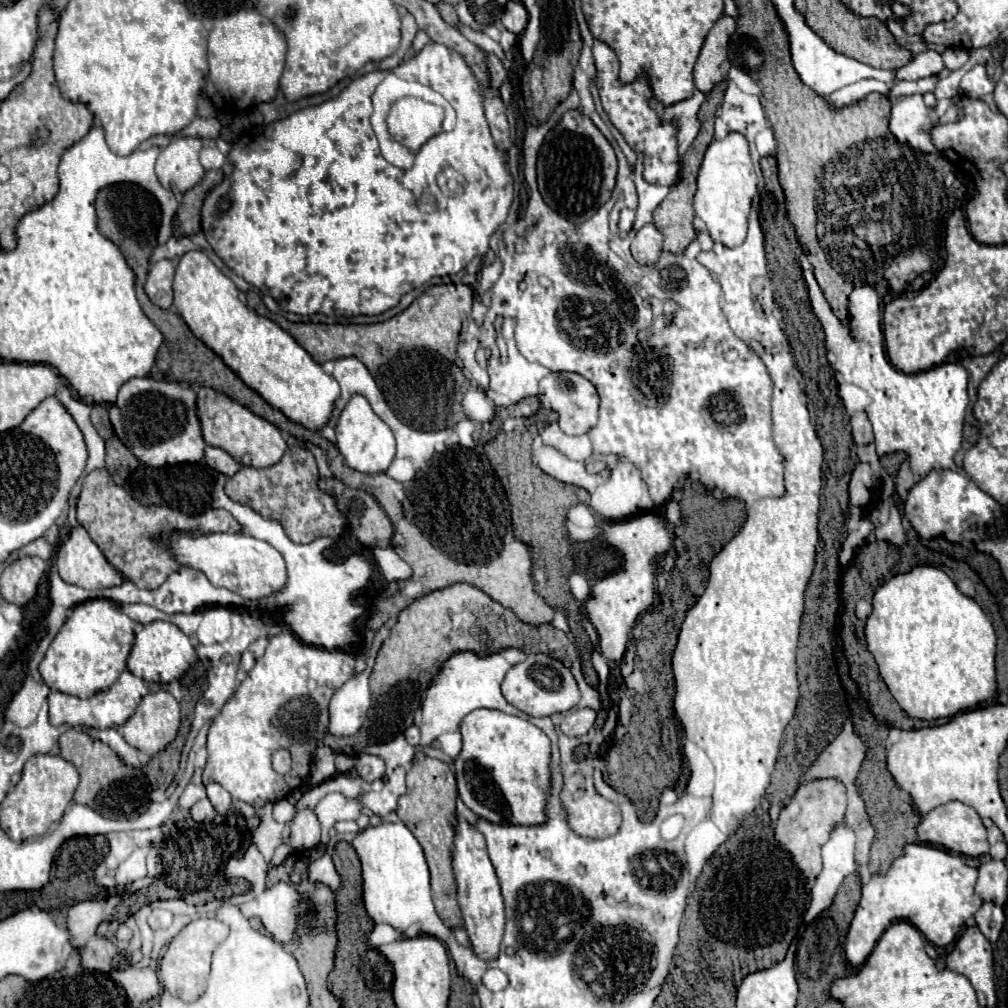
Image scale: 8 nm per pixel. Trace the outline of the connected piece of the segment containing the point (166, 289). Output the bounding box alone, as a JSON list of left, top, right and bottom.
[146,259,174,309]

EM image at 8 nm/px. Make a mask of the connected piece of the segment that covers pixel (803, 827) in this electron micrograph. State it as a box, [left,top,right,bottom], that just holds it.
[774,779,846,881]

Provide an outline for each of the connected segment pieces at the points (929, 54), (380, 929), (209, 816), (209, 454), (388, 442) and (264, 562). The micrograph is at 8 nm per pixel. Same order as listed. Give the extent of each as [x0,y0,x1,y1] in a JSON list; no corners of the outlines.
[[896,49,944,79],[370,925,402,947],[190,799,216,821],[204,447,240,477],[336,395,396,473],[166,533,286,599]]

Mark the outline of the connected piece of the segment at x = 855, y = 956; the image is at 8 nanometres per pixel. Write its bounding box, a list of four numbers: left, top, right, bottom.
[844,843,982,967]

